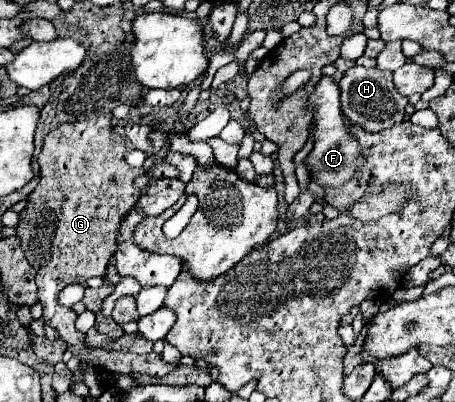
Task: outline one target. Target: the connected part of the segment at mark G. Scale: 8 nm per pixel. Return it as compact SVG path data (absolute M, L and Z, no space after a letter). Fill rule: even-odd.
M110 115L81 119L74 125L60 125L44 139L38 155L40 183L28 195L28 205L20 213L16 235L22 241L22 251L36 269L38 301L44 307L44 321L58 329L60 339L66 341L68 351L80 359L92 361L110 373L146 373L150 377L164 377L174 367L164 363L158 353L136 355L112 351L104 347L88 347L84 333L74 325L76 313L56 303L58 291L70 283L86 283L90 277L104 277L110 257L116 251L120 219L134 207L140 189L132 185L134 177L145 173L132 168L126 159L124 139L112 131ZM116 197L116 199L110 199Z

